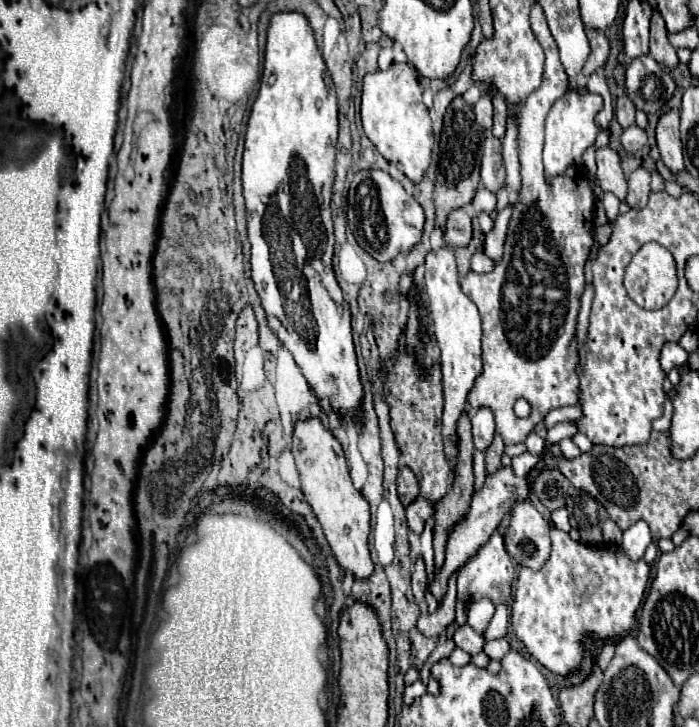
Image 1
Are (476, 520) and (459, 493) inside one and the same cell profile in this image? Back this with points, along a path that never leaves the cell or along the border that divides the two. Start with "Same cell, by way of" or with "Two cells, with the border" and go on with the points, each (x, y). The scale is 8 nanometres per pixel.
Two cells, with the border (437, 570), (442, 569), (442, 566), (444, 566), (446, 546), (448, 545), (450, 534), (468, 515), (475, 491)

